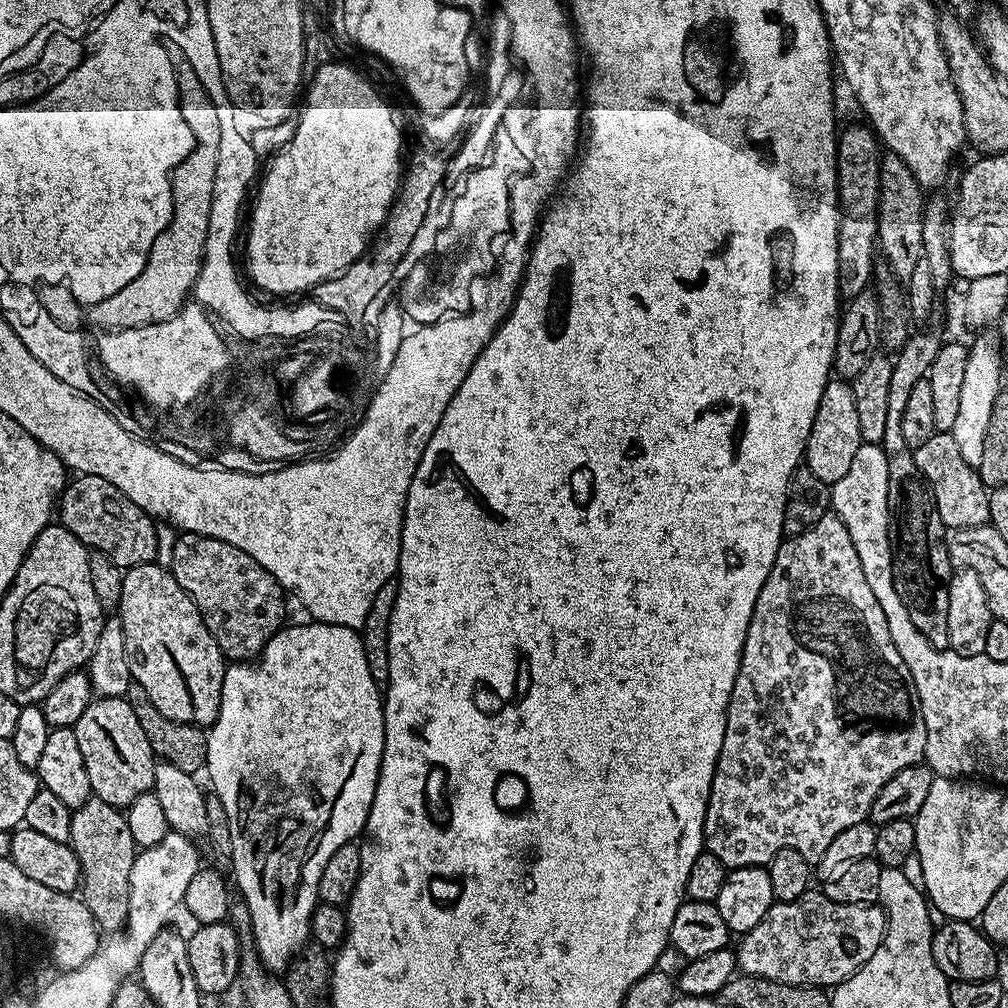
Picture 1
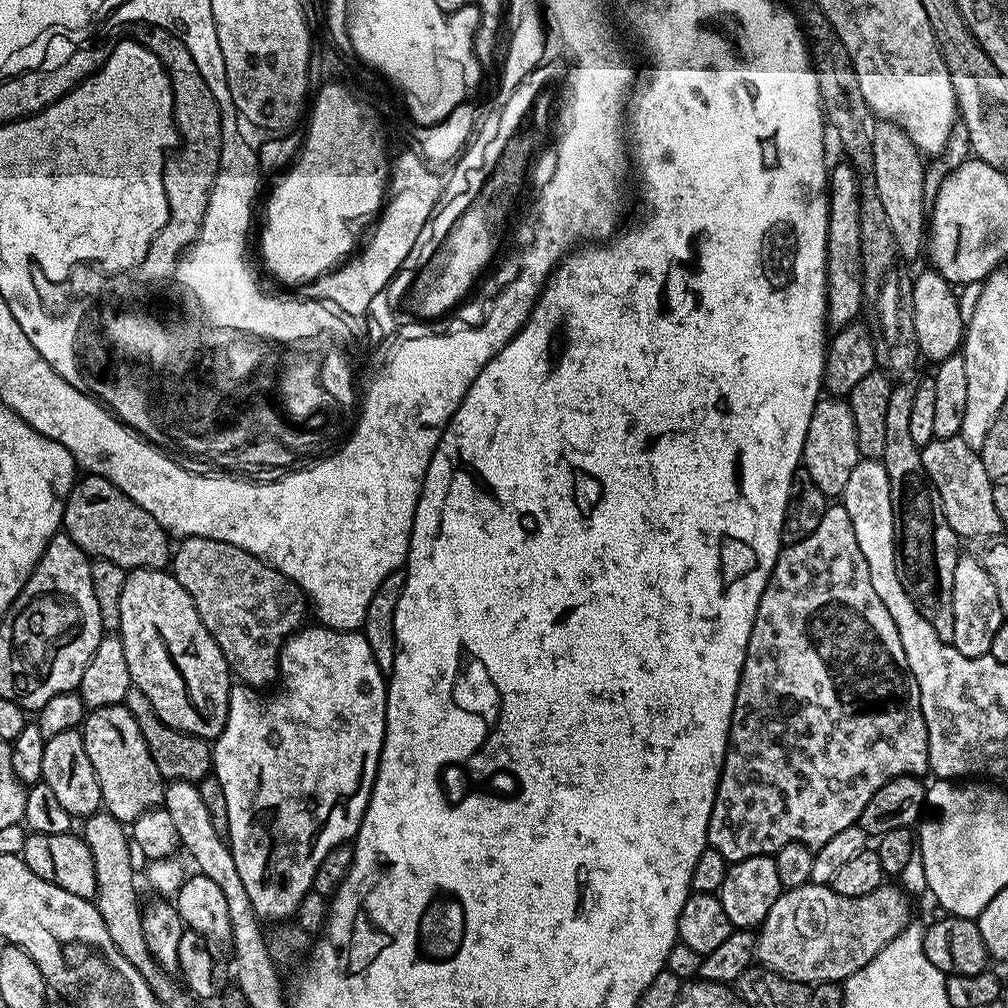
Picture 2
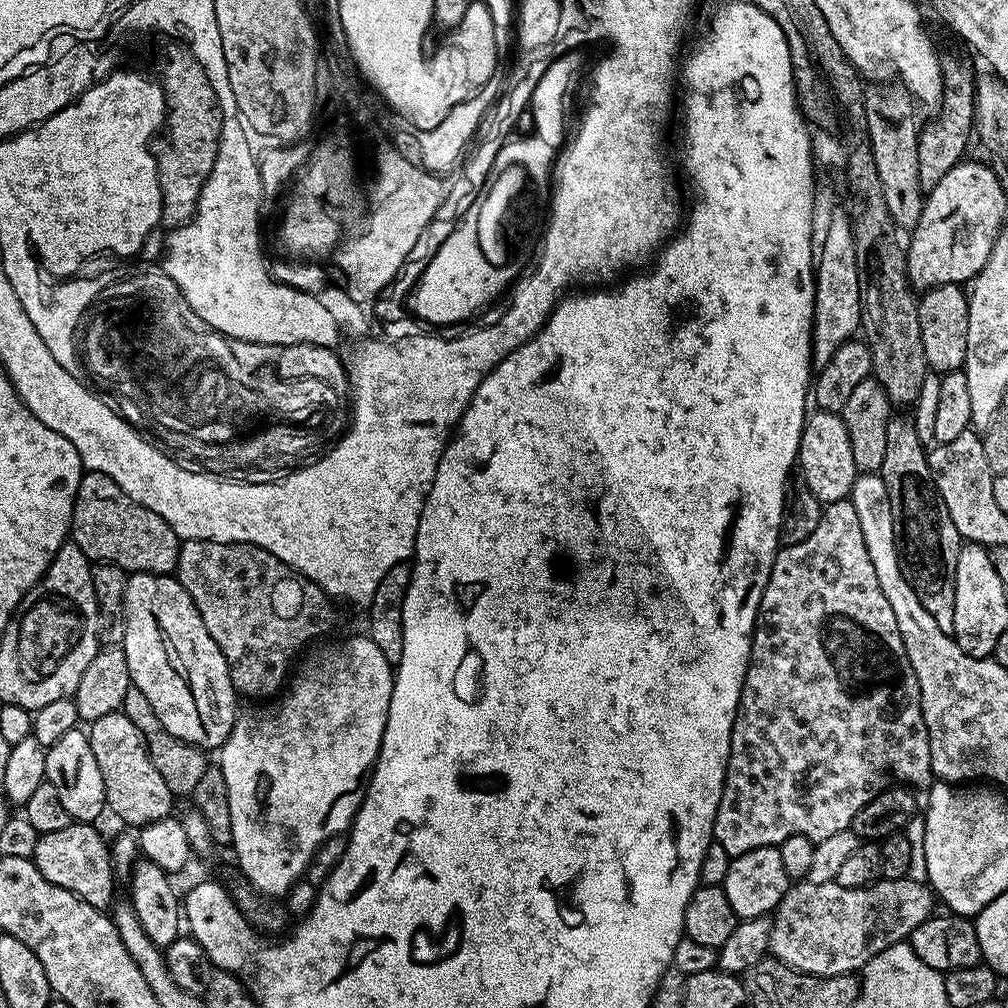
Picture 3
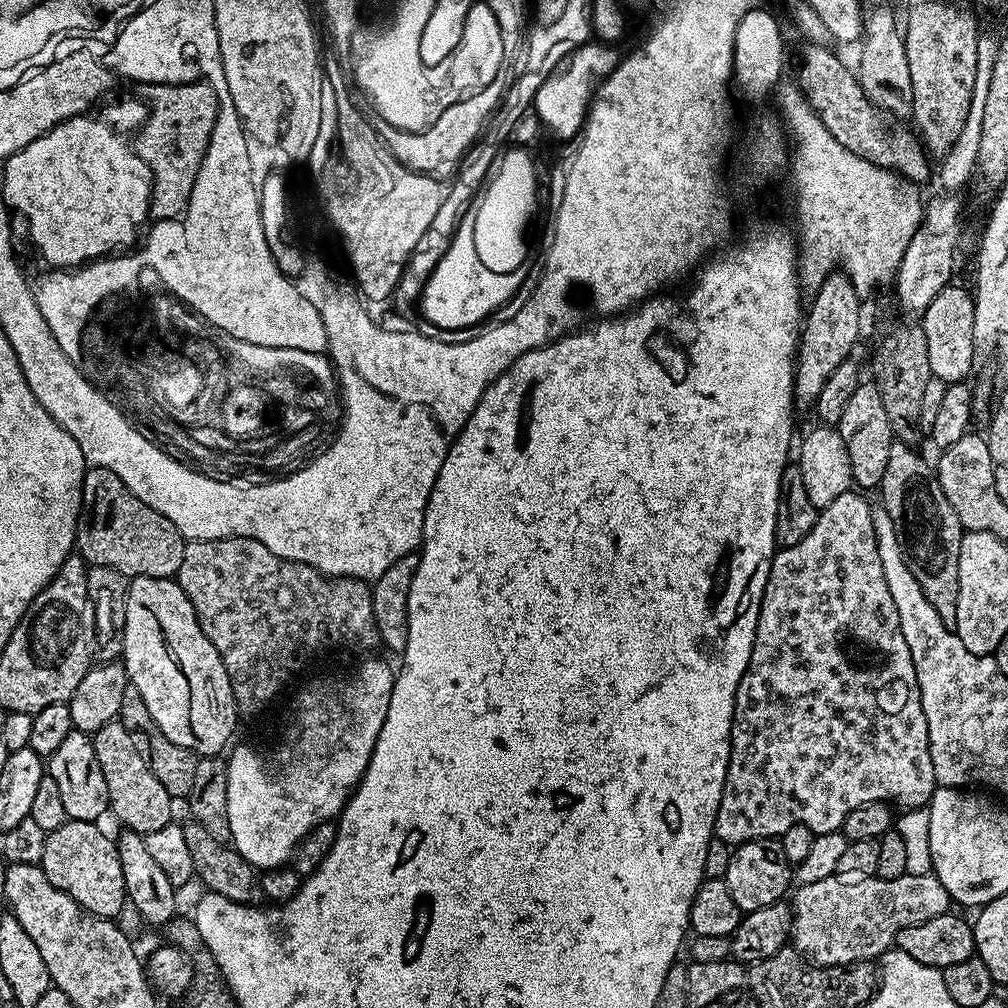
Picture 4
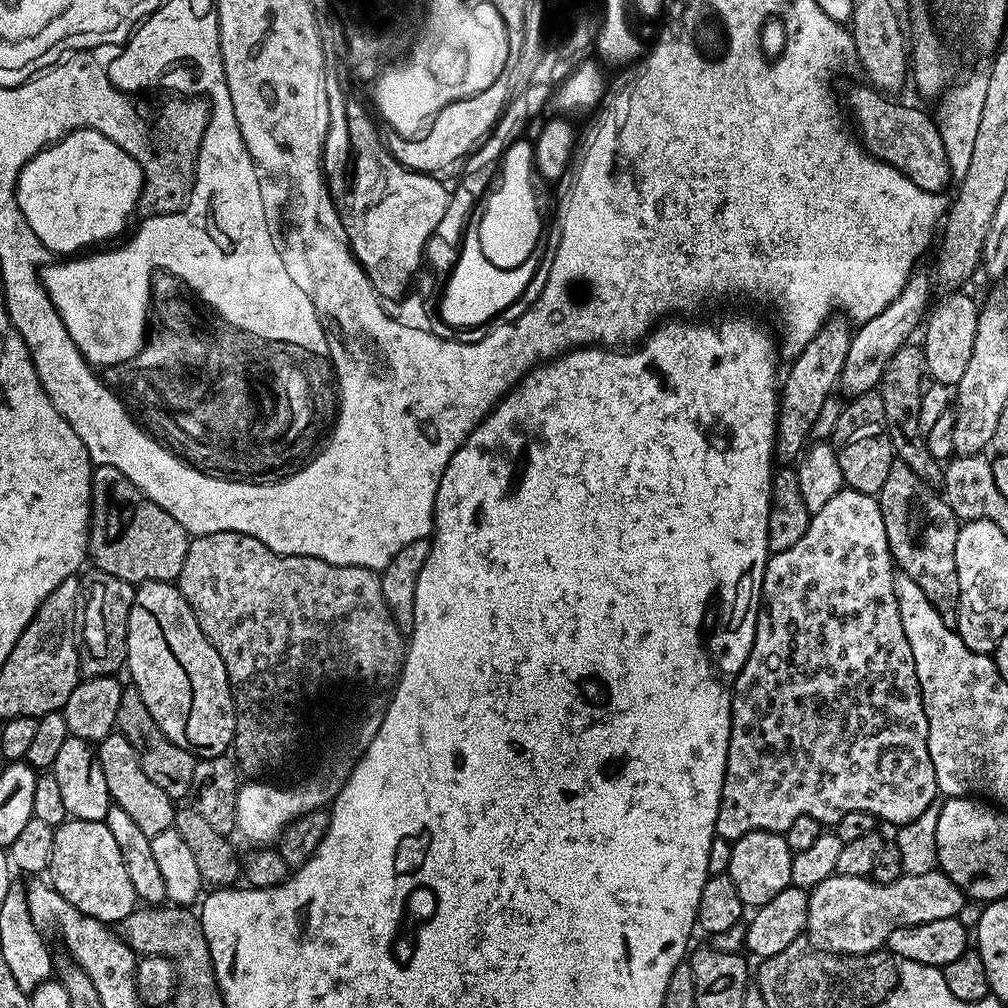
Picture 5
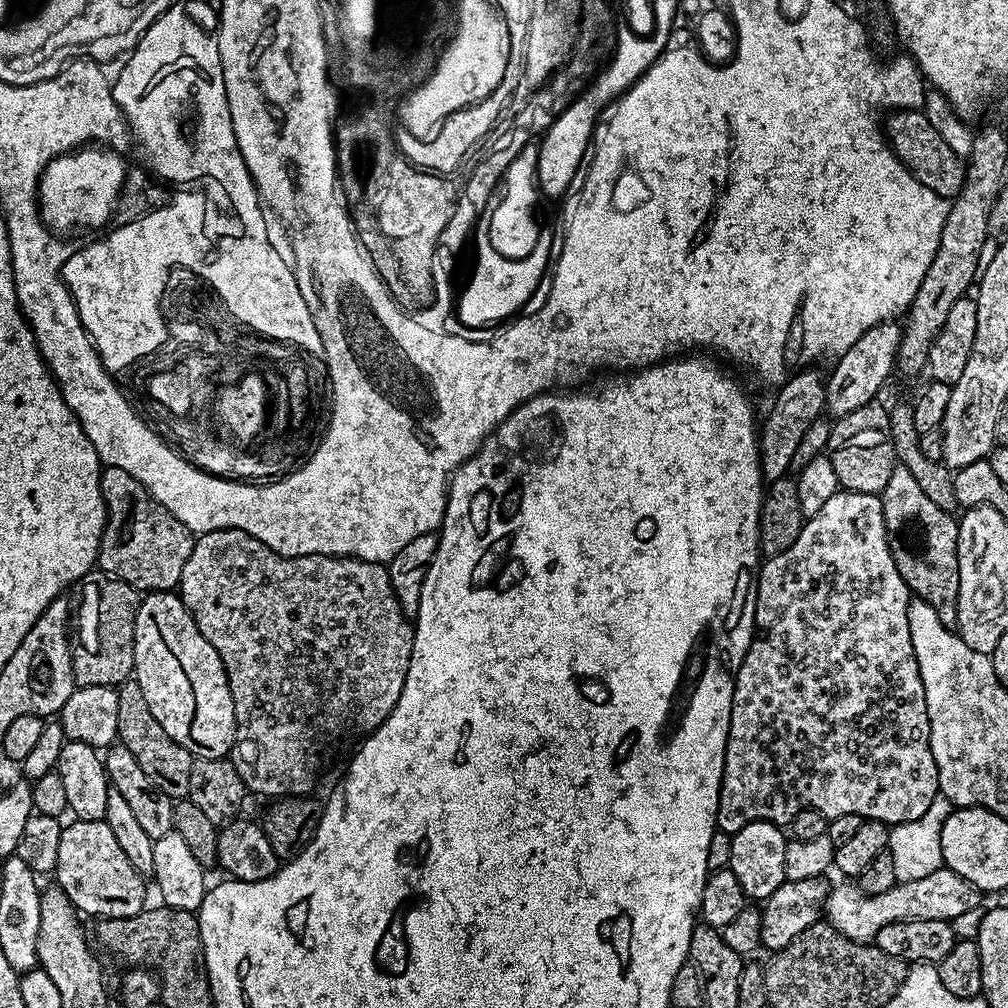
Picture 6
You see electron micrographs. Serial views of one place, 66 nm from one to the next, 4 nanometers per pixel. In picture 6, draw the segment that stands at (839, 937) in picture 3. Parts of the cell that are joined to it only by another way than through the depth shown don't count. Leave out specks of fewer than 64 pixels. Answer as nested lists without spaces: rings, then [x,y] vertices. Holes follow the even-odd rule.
[[[941,866],[934,870],[934,874],[926,874],[926,878],[914,878],[914,882],[901,884],[897,882],[890,890],[885,892],[873,892],[871,894],[864,891],[856,882],[840,882],[828,893],[828,901],[824,904],[827,923],[837,928],[846,938],[850,938],[859,944],[867,944],[875,941],[878,930],[882,926],[890,926],[890,922],[930,922],[931,920],[946,920],[956,922],[959,916],[967,917],[981,907],[982,893],[973,884],[966,882],[962,874],[954,874],[954,870]]]

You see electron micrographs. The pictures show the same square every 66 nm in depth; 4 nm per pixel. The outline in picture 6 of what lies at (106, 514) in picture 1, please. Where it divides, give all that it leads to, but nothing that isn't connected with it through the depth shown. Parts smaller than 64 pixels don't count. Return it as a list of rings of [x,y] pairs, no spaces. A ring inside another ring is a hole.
[[[105,467],[100,474],[100,489],[104,495],[104,505],[108,508],[108,521],[104,523],[104,533],[100,535],[100,554],[98,568],[107,574],[126,582],[137,592],[170,592],[179,585],[182,569],[186,567],[186,558],[190,558],[190,550],[194,534],[166,506],[162,506],[126,470]]]

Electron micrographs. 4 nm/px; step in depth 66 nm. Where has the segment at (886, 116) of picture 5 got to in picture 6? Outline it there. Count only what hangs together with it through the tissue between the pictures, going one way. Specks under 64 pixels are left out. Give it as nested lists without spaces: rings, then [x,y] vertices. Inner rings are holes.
[[[893,111],[886,120],[886,135],[892,153],[906,166],[906,170],[910,170],[915,180],[922,182],[922,186],[945,198],[954,198],[959,194],[964,184],[965,161],[946,146],[945,139],[934,130],[923,111]]]

